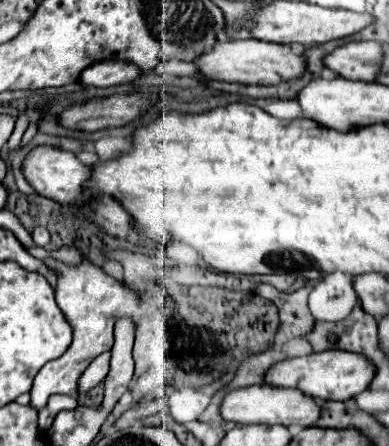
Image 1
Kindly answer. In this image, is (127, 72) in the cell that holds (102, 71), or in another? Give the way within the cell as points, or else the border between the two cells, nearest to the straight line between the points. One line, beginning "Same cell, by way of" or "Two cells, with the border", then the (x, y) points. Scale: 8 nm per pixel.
Same cell, by way of (115, 69)

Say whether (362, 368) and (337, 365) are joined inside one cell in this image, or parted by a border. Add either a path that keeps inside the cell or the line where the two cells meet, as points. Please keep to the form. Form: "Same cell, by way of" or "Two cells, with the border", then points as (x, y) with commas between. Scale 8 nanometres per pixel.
Same cell, by way of (359, 365)

